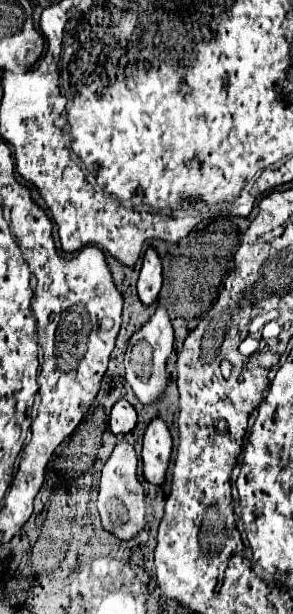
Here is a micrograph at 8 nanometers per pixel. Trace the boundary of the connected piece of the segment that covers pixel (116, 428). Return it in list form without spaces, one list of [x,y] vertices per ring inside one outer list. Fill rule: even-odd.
[[[118,400],[112,406],[110,412],[110,430],[112,434],[128,434],[132,428],[136,426],[136,410],[132,408],[130,402],[126,400]]]

